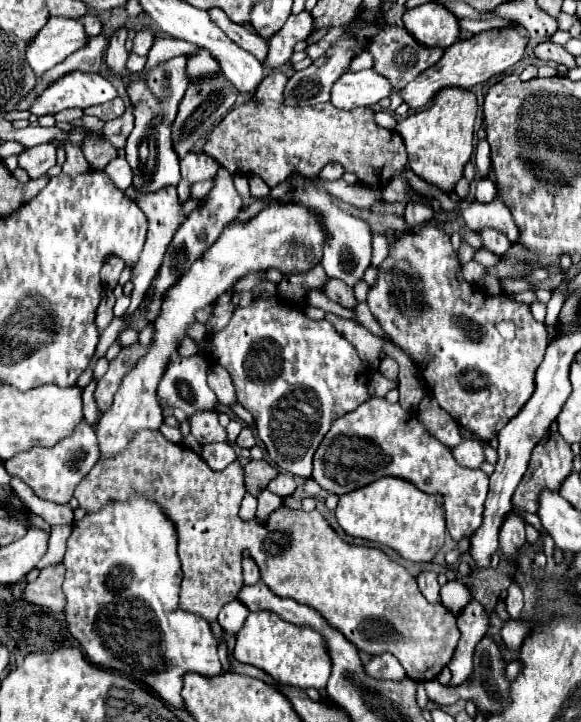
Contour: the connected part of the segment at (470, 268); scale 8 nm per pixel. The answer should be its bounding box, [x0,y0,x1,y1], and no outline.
[463,260,485,284]

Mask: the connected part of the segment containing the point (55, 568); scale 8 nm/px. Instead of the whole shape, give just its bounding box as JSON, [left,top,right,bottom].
[25,564,65,612]

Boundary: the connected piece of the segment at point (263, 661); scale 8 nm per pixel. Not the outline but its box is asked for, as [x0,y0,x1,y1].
[233,610,331,688]

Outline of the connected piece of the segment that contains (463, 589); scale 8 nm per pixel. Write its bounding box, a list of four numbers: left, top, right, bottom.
[439,578,471,616]

